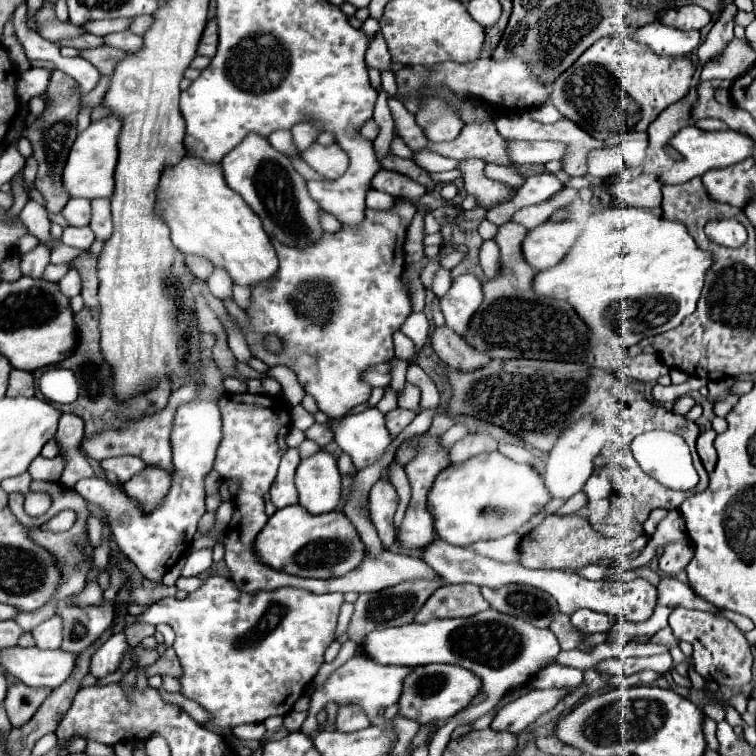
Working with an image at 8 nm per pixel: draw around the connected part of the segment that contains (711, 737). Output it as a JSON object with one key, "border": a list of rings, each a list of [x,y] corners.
{"border":[[[704,716],[704,736],[706,736],[706,744],[712,750],[718,750],[718,740],[716,740],[716,720],[712,720],[710,716]]]}

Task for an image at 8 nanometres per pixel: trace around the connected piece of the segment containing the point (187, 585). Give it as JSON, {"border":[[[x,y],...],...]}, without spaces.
{"border":[[[178,578],[176,580],[176,588],[178,590],[186,590],[186,592],[194,592],[196,588],[202,586],[200,578]]]}

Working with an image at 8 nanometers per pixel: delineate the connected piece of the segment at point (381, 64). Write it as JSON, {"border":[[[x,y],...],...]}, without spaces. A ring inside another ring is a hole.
{"border":[[[378,32],[376,36],[372,36],[370,44],[368,44],[368,50],[366,50],[366,64],[376,68],[376,70],[388,70],[392,68],[390,64],[390,54],[388,54],[388,48],[386,48],[386,42],[382,38],[382,34]]]}

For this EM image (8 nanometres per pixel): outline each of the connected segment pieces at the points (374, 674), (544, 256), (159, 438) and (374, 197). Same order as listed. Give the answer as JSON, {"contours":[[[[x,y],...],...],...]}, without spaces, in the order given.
{"contours":[[[[366,656],[350,658],[338,670],[334,670],[322,686],[318,686],[314,690],[314,694],[310,698],[308,716],[300,731],[310,736],[317,729],[318,722],[314,721],[314,717],[326,708],[328,702],[336,702],[338,706],[346,706],[346,704],[360,706],[364,710],[364,714],[368,714],[372,725],[389,726],[391,720],[379,716],[378,710],[396,704],[396,700],[400,696],[400,690],[402,690],[402,680],[408,672],[410,672],[410,668],[406,668],[406,666],[382,666],[382,664],[376,664],[376,662],[368,660]]],[[[546,220],[540,226],[528,230],[522,242],[524,260],[534,270],[546,270],[550,266],[556,266],[564,258],[564,254],[572,248],[576,236],[578,224],[574,220],[562,222]]],[[[195,384],[184,385],[171,393],[164,410],[144,418],[140,424],[138,424],[138,420],[132,420],[122,428],[112,428],[112,430],[106,430],[106,432],[98,432],[94,436],[84,436],[82,438],[82,450],[94,460],[102,460],[102,458],[108,458],[108,456],[132,454],[132,456],[142,458],[146,464],[156,464],[156,466],[170,472],[172,470],[172,452],[170,452],[170,420],[172,420],[172,414],[174,414],[178,404],[192,401],[201,393],[202,386]]],[[[368,190],[366,194],[366,208],[370,210],[392,210],[394,206],[394,198],[384,194],[384,192],[376,192],[376,190]]]]}

